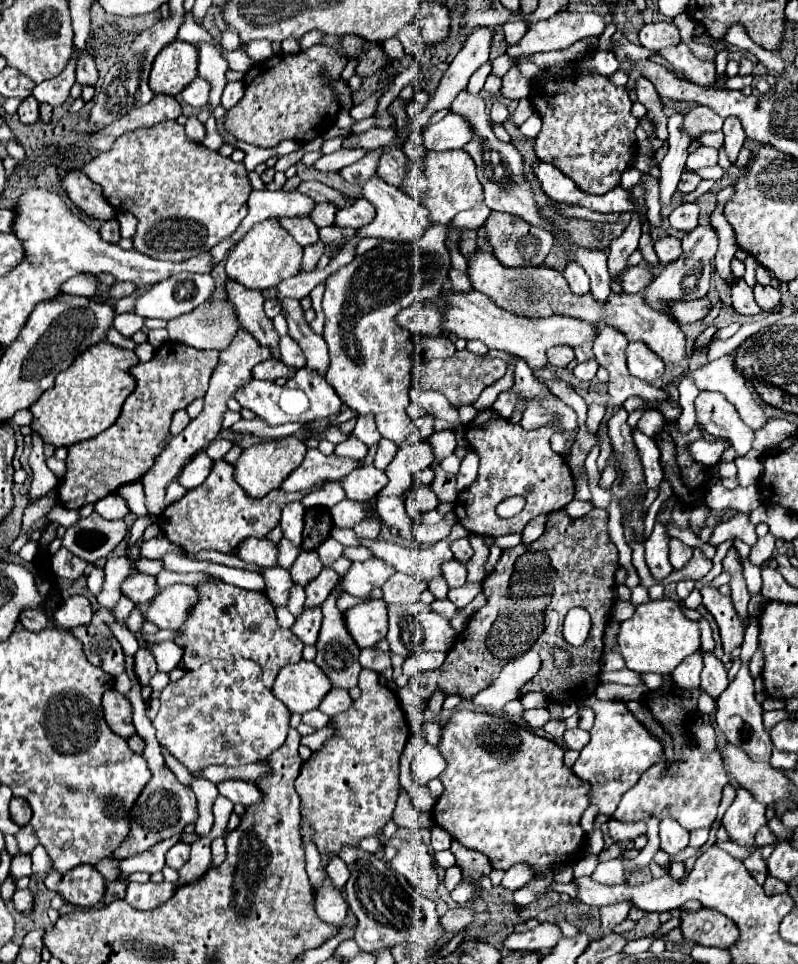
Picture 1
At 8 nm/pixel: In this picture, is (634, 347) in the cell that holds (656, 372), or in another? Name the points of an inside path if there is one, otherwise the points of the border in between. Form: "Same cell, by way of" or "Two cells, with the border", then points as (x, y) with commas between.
Same cell, by way of (648, 359)

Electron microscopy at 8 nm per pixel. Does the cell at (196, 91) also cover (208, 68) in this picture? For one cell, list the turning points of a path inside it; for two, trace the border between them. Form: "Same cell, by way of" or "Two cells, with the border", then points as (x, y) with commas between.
Two cells, with the border (198, 77), (203, 77), (205, 78), (205, 80), (208, 80), (211, 83), (209, 103), (202, 109)

